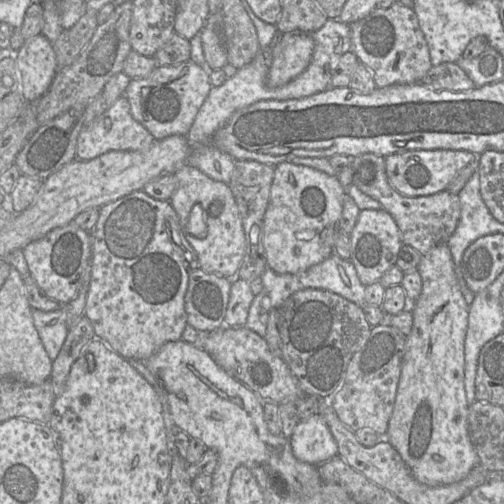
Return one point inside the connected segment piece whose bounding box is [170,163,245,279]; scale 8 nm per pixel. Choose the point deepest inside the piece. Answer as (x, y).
(221, 251)

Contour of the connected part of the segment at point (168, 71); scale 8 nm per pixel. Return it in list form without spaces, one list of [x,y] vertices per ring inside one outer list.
[[[188,60],[176,65],[158,65],[147,77],[131,79],[124,95],[130,103],[133,118],[156,140],[171,135],[186,136],[212,88],[209,72],[208,68]]]

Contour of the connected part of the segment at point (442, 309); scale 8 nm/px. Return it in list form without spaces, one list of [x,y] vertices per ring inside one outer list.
[[[446,243],[422,255],[417,271],[422,278],[422,291],[414,302],[413,327],[406,338],[386,439],[399,452],[417,481],[435,487],[462,480],[479,464],[469,435],[469,405],[465,391],[465,338],[470,306],[460,290]]]

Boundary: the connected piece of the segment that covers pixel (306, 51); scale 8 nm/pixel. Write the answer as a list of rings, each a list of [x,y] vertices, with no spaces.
[[[312,33],[279,34],[271,46],[267,85],[270,88],[280,87],[299,76],[311,61],[314,46]]]

